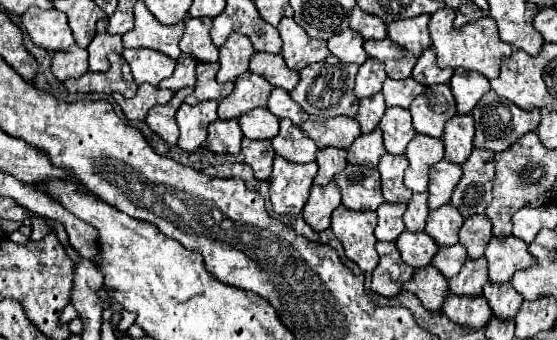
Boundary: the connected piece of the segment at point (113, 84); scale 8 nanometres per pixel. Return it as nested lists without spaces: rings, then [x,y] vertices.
[[[110,53],[110,69],[106,73],[84,73],[78,79],[66,79],[66,89],[70,93],[122,93],[126,99],[136,95],[138,85],[132,79],[130,67],[122,55]]]

